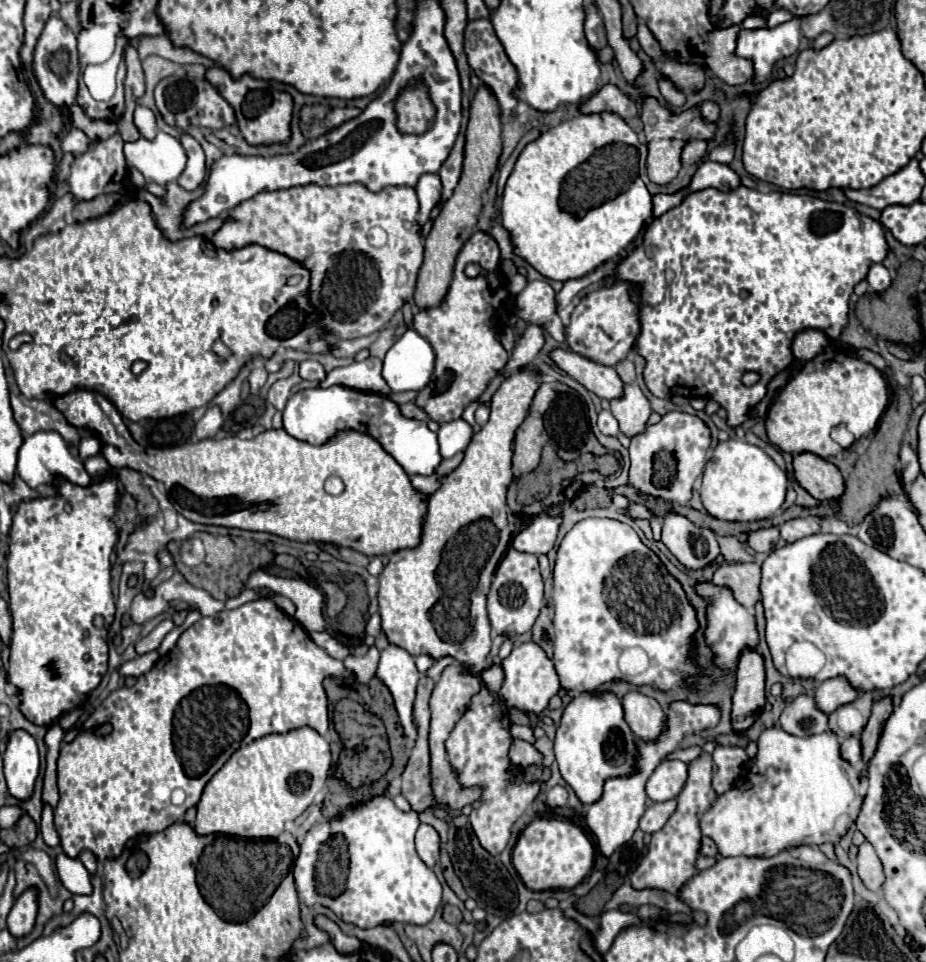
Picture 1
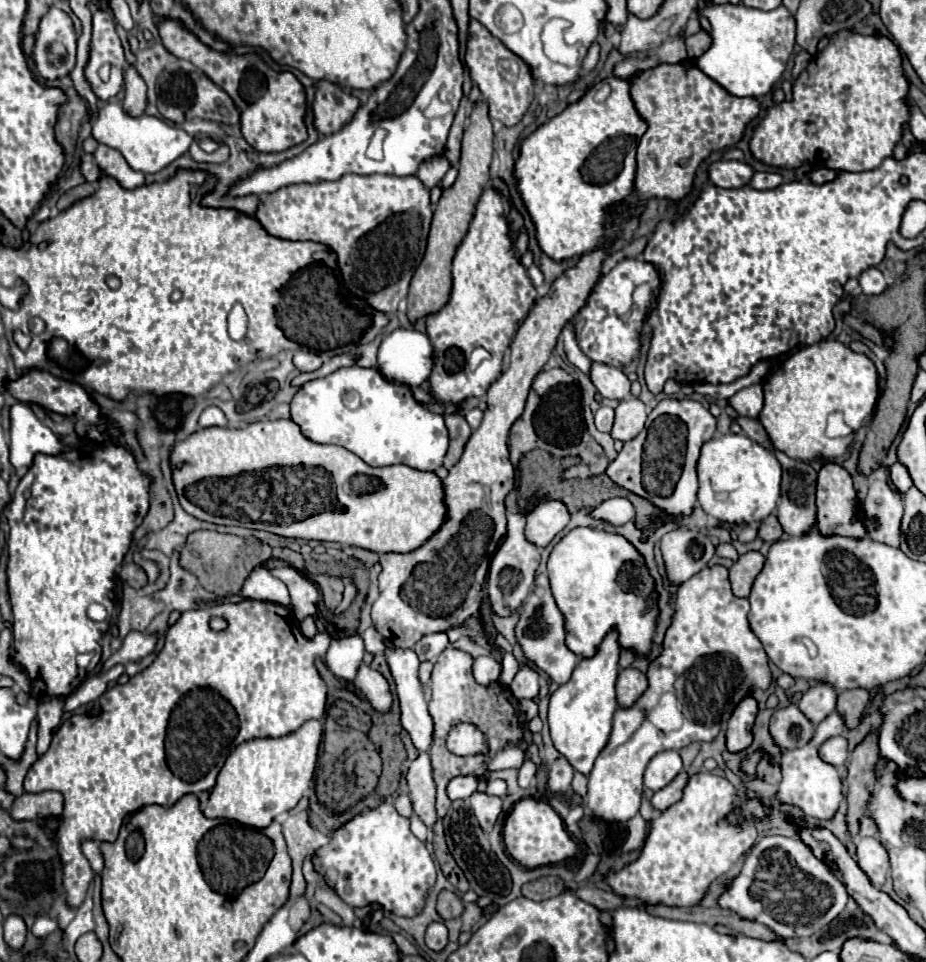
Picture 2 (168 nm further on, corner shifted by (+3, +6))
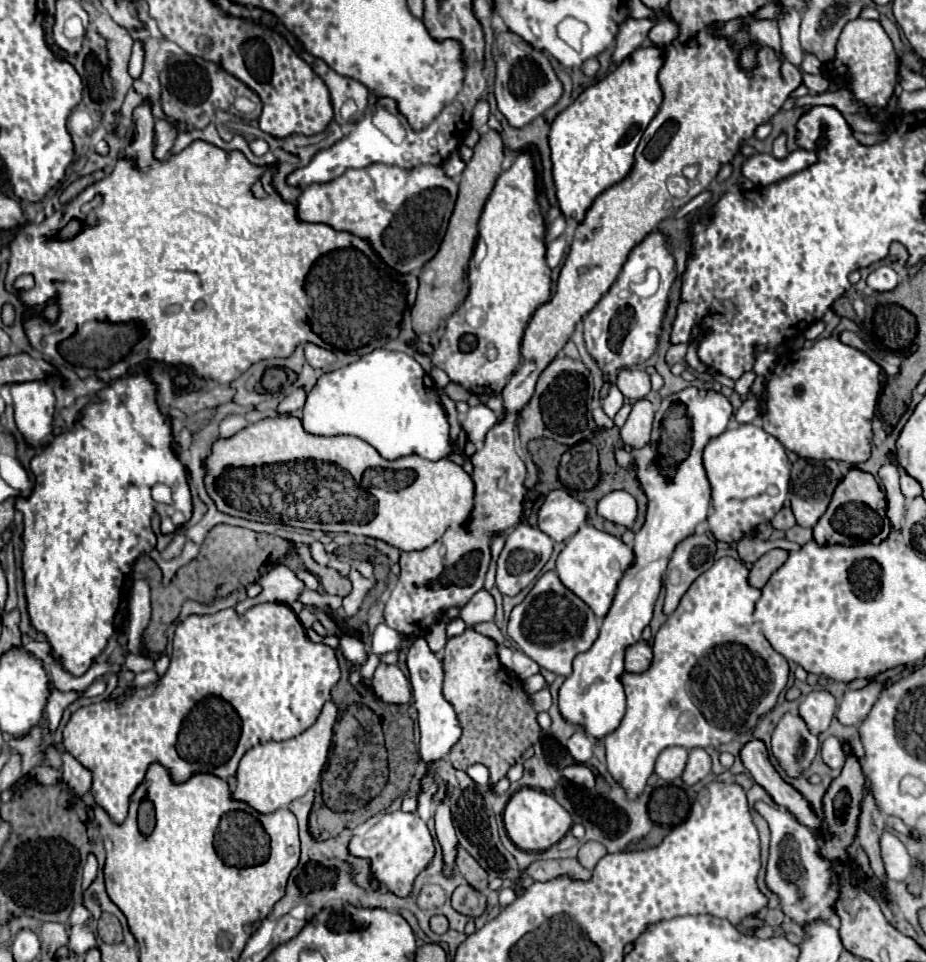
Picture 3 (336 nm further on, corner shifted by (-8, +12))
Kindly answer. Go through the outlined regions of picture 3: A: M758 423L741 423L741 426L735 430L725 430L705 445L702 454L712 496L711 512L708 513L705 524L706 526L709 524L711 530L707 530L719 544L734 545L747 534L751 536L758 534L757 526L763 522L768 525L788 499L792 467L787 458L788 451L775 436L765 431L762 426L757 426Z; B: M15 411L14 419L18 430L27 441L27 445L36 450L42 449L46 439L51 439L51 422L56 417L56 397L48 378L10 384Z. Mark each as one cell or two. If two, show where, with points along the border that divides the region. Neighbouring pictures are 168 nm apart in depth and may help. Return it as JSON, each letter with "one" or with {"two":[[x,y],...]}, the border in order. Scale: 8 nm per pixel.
{"A":"one","B":"one"}

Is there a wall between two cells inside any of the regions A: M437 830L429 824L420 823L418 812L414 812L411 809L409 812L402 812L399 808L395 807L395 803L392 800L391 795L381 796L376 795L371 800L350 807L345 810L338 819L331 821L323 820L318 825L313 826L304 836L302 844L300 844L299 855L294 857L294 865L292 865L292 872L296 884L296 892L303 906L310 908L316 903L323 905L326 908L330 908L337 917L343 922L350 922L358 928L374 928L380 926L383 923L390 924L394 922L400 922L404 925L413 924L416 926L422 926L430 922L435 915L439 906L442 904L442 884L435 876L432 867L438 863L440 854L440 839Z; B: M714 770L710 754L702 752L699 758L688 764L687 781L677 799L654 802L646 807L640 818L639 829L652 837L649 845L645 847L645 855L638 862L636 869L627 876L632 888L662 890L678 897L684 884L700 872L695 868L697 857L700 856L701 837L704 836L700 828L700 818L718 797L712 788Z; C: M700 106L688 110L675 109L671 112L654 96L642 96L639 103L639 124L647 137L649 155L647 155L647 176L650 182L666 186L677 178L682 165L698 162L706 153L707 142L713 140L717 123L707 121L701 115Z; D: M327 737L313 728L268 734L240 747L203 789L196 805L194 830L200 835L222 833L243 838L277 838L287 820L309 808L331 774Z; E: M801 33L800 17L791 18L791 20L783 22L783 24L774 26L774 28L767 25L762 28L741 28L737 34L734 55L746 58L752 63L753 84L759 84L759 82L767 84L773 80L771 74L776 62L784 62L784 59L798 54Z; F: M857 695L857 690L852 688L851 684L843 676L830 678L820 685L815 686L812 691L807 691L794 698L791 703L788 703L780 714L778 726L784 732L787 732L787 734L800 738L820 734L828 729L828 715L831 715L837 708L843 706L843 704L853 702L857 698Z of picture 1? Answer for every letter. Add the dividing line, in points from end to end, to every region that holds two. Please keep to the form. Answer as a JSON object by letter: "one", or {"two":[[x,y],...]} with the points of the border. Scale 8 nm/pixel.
{"A":{"two":[[420,823],[413,836],[414,846],[416,853],[431,867]]},"B":{"two":[[677,799],[677,805],[672,813],[652,835]]},"C":{"two":[[706,142],[702,139],[691,139],[680,152],[682,164]]},"D":"one","E":"one","F":{"two":[[812,691],[816,707],[828,714]]}}

